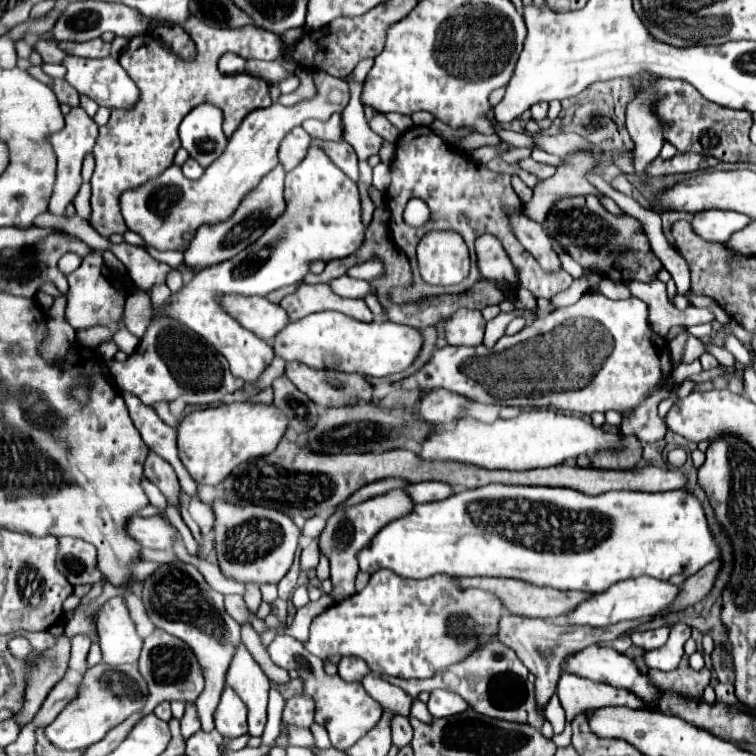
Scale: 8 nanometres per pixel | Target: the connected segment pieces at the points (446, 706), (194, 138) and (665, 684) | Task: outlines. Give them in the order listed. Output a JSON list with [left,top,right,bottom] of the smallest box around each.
[[428,690,468,718],[180,104,228,166],[636,654,711,698]]

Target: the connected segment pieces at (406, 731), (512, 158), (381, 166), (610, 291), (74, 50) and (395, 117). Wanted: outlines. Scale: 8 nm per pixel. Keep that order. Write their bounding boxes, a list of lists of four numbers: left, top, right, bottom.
[[392,716,412,748],[500,146,532,164],[372,162,390,192],[598,278,631,300],[58,38,110,58],[385,113,414,133]]

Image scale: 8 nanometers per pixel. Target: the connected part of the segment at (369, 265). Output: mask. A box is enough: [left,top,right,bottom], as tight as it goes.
[348,260,382,280]

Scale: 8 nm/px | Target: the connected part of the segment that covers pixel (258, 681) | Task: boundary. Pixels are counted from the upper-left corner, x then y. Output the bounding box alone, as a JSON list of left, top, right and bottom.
[226,642,270,736]

